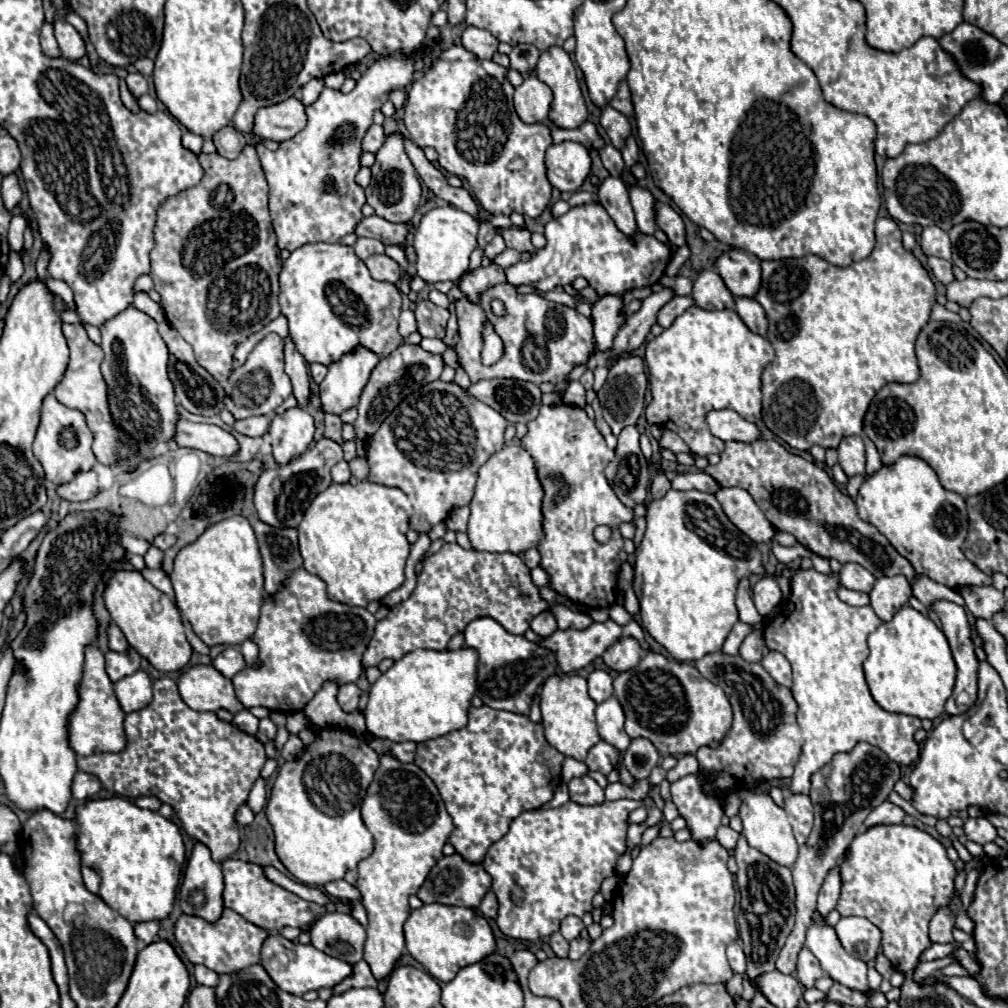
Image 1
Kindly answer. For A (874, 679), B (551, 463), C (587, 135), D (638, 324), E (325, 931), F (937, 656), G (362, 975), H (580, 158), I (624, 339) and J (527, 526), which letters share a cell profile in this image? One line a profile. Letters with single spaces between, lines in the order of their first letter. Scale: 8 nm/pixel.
A F
B
C
D I
E
G
H
J

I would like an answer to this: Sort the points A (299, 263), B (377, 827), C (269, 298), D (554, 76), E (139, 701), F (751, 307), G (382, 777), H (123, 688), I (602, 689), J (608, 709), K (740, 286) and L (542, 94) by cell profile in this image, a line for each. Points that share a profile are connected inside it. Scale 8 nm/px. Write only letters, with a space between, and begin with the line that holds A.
A
B G
C
D
E H
F
I
J
K
L

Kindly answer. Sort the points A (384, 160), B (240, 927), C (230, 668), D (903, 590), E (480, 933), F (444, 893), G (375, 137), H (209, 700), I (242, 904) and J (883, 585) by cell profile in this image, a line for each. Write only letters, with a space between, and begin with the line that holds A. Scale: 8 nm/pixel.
A
B
C
D J
E
F
G
H
I

